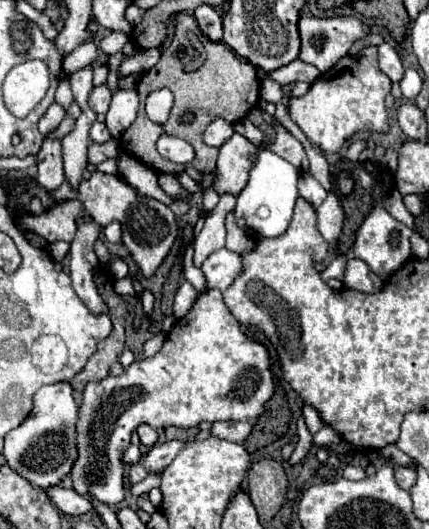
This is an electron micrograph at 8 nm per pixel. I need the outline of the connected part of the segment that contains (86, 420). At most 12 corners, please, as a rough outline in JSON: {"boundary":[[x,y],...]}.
{"boundary":[[205,290],[163,348],[85,386],[75,492],[123,500],[139,424],[253,422],[265,346]]}

